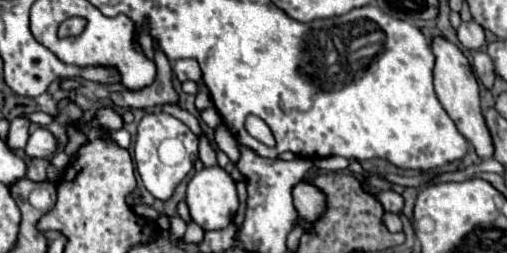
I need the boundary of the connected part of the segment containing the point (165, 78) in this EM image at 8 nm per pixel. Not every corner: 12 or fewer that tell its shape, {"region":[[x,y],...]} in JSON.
{"region":[[155,43],[157,79],[138,92],[113,92],[117,107],[177,105],[172,69]]}

